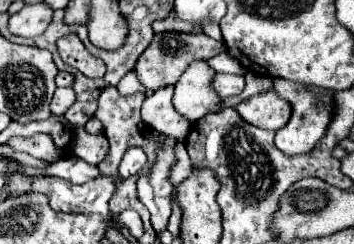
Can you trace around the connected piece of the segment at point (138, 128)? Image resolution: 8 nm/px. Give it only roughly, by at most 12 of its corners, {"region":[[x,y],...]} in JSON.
{"region":[[106,87],[94,117],[110,141],[100,175],[114,175],[124,151],[150,147],[140,117],[142,93],[122,97]]}

